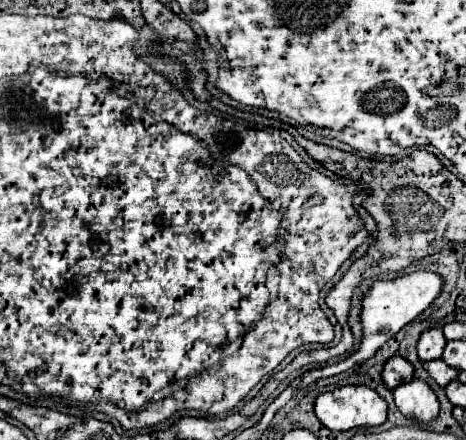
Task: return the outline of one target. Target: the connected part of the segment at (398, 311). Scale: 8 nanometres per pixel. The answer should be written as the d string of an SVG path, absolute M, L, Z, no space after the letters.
M412 272L394 280L378 280L374 282L368 292L362 296L362 312L360 312L360 324L362 324L362 342L358 346L358 350L354 354L350 354L346 360L330 364L330 366L322 366L322 368L314 368L304 372L304 384L312 384L314 380L320 378L328 378L334 374L340 374L348 368L352 368L358 362L368 360L384 342L388 342L400 328L404 328L408 322L412 322L418 314L422 314L432 302L434 298L440 294L442 290L442 278L434 272Z

